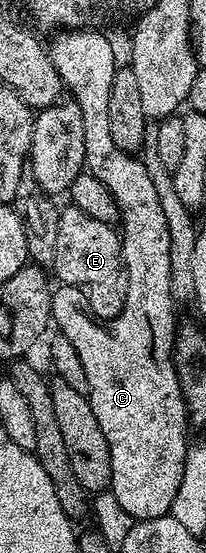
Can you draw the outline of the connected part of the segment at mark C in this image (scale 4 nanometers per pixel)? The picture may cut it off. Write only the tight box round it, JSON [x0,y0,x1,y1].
[48,30,188,521]

